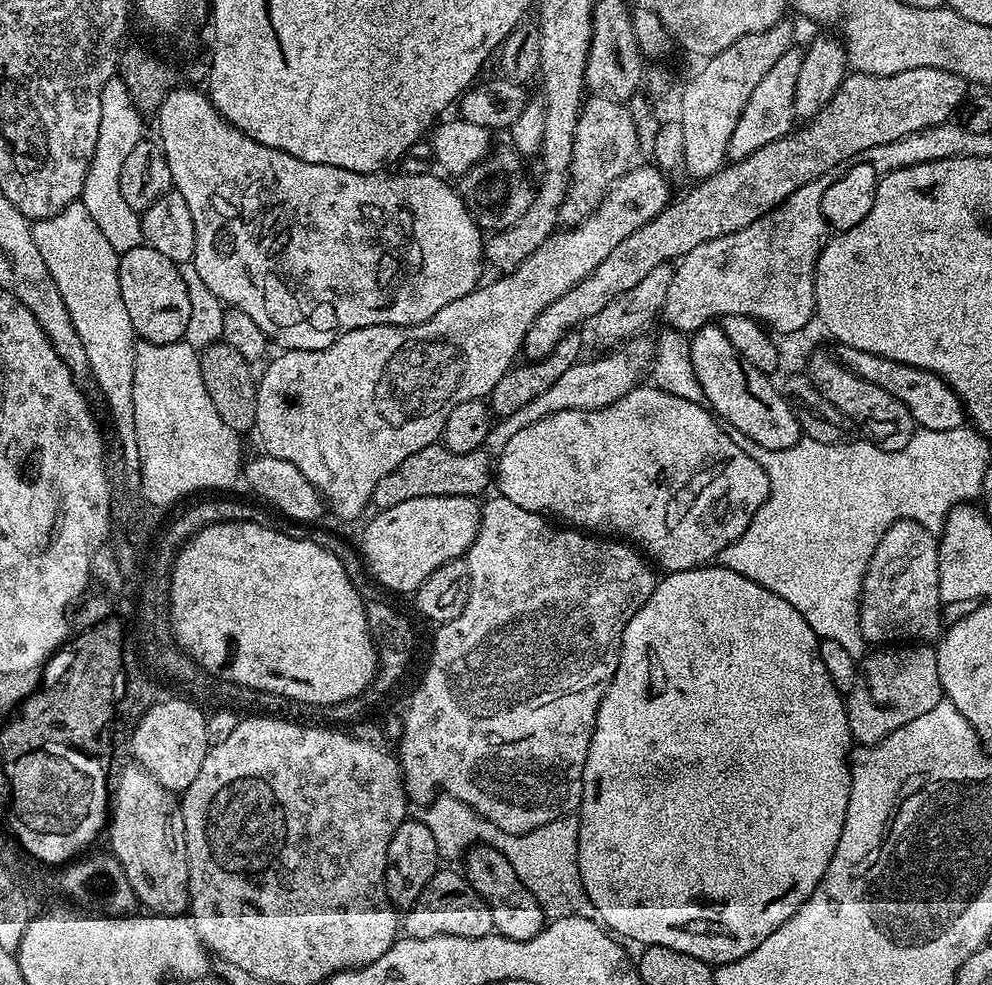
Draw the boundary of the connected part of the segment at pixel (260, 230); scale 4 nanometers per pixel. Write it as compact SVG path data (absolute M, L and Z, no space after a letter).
M196 86L173 87L162 102L158 119L158 143L164 149L166 162L170 166L173 189L186 198L186 206L190 206L190 218L194 218L196 253L190 262L208 289L227 307L250 314L250 318L262 326L273 345L281 344L279 347L284 350L322 350L329 348L339 336L350 330L375 324L421 324L434 318L442 306L450 306L450 302L470 294L481 283L480 260L482 264L485 259L482 229L469 214L459 191L453 185L451 188L446 181L436 176L395 176L392 170L362 173L342 170L338 166L302 162L282 150L262 146L262 142L254 142L242 134L242 130L229 124L207 95Z

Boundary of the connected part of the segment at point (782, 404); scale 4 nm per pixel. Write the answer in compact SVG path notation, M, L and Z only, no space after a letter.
M705 323L704 327L696 329L691 337L694 374L697 375L697 380L702 384L706 398L709 399L711 411L728 428L733 428L742 434L746 434L746 438L754 441L759 448L786 450L790 446L797 444L802 438L800 423L794 418L790 406L783 398L781 389L777 385L775 388L768 381L771 379L765 373L759 372L754 366L750 366L750 362L746 362L746 358L742 358L742 354L738 354L738 350L734 350L730 338L726 338L723 327L716 325L715 328L712 324L715 323Z

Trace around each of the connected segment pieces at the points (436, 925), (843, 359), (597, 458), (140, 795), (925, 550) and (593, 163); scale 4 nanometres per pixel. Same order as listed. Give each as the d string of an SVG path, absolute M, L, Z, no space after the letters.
M438 870L426 890L418 894L418 902L407 909L402 916L402 932L407 939L438 938L439 936L457 936L458 938L482 938L493 931L490 918L490 906L482 902L478 890L459 871L444 872Z
M841 347L839 351L838 359L848 371L858 374L858 378L866 378L866 382L882 386L886 394L894 394L894 398L898 398L898 402L902 402L902 406L910 410L917 426L926 430L954 430L965 427L966 413L959 394L938 374L906 366L902 362L870 354L866 350Z
M655 386L644 387L632 388L624 397L602 409L589 412L580 409L562 410L534 422L532 426L527 426L511 438L505 448L498 453L500 465L495 465L494 480L495 483L496 480L500 483L499 495L510 498L514 506L522 506L522 510L539 512L545 517L555 518L576 530L587 530L592 534L611 534L621 541L631 542L657 569L664 568L665 573L703 568L709 562L715 561L723 548L733 544L747 530L754 514L758 514L760 507L768 501L768 475L757 460L750 458L750 454L742 450L742 446L738 446L728 437L727 431L721 427L717 417L708 408L695 405L694 402L688 402L685 398L676 397Z
M131 767L121 774L110 801L107 847L122 870L126 870L126 878L130 878L137 901L145 904L149 913L157 916L185 915L189 911L190 870L180 800L177 793L163 788L145 768Z
M899 520L882 534L860 591L860 629L872 646L889 642L936 642L942 631L938 590L938 540L913 520Z
M596 94L591 98L583 101L576 123L568 196L560 207L559 223L564 226L582 223L604 201L609 188L633 167L638 156L635 124L627 107L610 96Z

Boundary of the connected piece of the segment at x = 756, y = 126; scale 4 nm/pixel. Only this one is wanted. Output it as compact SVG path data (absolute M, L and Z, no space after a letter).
M796 46L790 47L786 54L778 58L778 62L774 62L766 78L758 82L758 86L747 99L747 104L735 124L728 143L728 157L731 161L744 160L754 150L761 149L762 146L769 145L770 142L777 141L778 138L789 135L793 131L796 124L796 115L793 110L794 92L797 89L798 73L803 61L803 51Z

